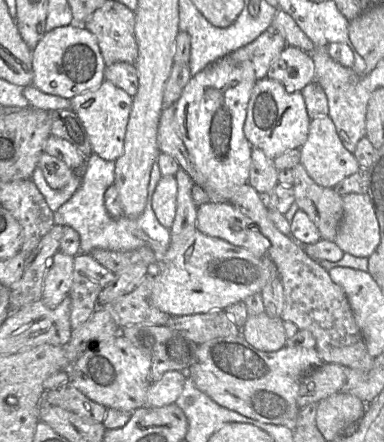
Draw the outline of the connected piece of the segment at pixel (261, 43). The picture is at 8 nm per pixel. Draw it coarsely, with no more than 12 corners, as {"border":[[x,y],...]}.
{"border":[[272,26],[254,42],[231,53],[249,62],[255,77],[267,76],[288,46]]}

